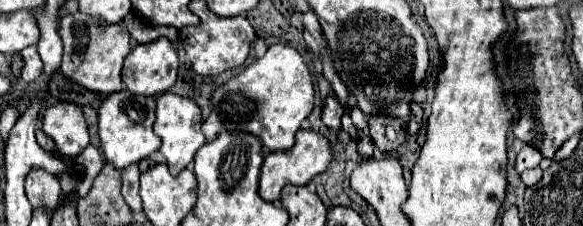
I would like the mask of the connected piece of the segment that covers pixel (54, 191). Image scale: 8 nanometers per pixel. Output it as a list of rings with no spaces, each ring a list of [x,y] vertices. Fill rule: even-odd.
[[[30,170],[26,176],[26,196],[32,206],[46,206],[48,210],[54,210],[60,204],[62,188],[54,174],[48,174],[46,170]]]

